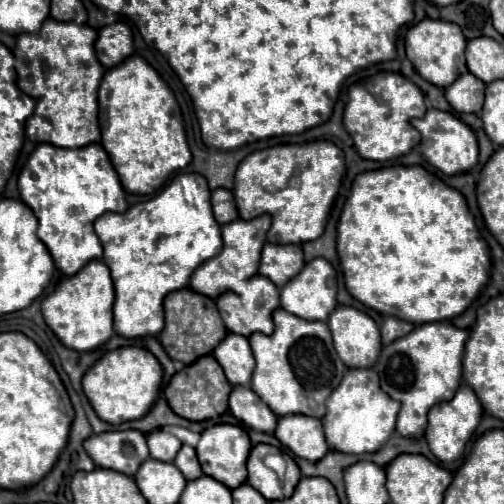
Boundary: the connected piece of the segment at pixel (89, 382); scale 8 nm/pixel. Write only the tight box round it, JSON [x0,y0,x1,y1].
[82,346,162,424]

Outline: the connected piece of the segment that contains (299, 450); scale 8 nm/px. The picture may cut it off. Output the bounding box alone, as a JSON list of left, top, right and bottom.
[274,416,330,460]

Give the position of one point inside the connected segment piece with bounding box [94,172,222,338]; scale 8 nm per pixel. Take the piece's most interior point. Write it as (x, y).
(152, 248)

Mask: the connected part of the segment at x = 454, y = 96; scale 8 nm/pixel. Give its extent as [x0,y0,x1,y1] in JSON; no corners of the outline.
[446,72,486,114]

